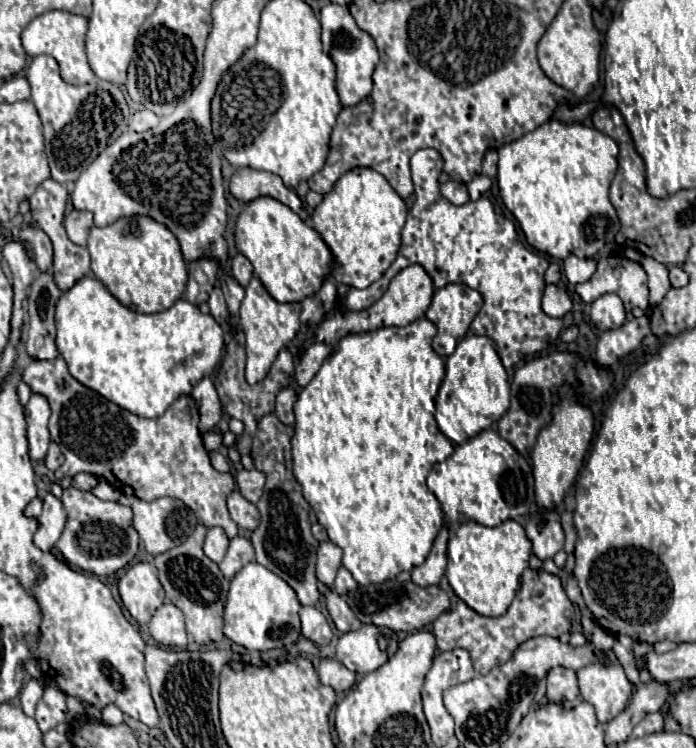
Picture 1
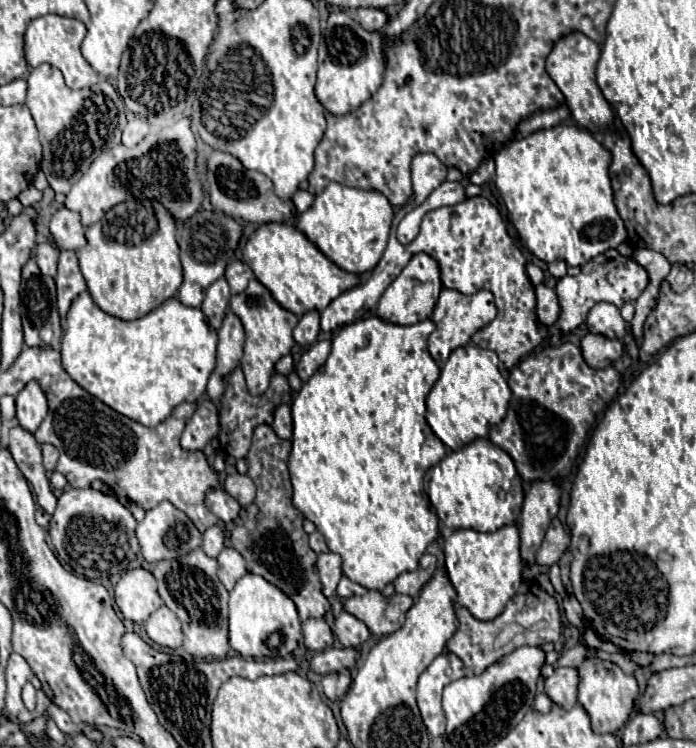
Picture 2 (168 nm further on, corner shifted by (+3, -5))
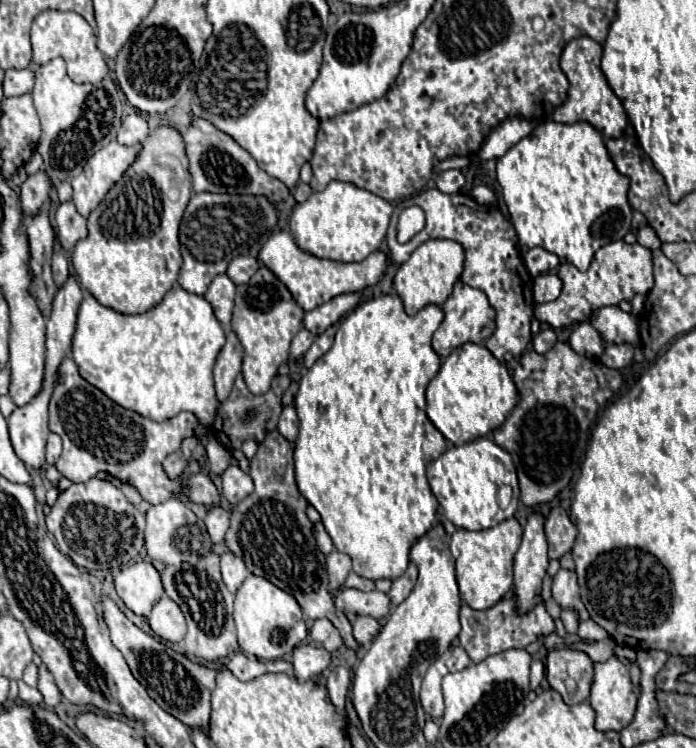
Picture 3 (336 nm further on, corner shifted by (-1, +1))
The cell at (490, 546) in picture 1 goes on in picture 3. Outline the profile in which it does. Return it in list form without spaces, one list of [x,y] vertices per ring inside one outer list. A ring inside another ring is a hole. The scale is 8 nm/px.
[[[505,519],[499,525],[483,531],[459,529],[451,535],[451,555],[455,559],[457,585],[461,599],[473,609],[489,609],[501,601],[513,587],[513,555],[521,543],[519,521]]]

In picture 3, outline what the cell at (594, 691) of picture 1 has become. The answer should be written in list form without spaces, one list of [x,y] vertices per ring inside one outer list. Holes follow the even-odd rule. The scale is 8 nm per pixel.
[[[611,657],[605,663],[595,663],[595,677],[591,685],[589,703],[597,713],[597,719],[595,719],[597,731],[621,731],[623,727],[627,727],[635,715],[639,693],[641,689],[631,683],[627,667],[617,657]]]

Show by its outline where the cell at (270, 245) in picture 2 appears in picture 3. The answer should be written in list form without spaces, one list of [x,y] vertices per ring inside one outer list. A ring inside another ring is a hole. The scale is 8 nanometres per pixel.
[[[287,231],[273,233],[267,243],[261,247],[259,259],[289,287],[291,295],[297,299],[297,303],[305,309],[311,311],[329,299],[345,293],[361,293],[365,287],[373,287],[381,281],[381,277],[387,271],[387,255],[383,251],[371,253],[363,263],[339,263],[339,261],[325,261],[317,259],[305,251],[301,251],[293,237]]]

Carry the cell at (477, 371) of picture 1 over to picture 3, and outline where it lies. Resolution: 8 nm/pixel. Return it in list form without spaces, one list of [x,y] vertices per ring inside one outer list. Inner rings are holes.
[[[465,343],[451,351],[427,385],[427,417],[453,445],[469,443],[503,425],[519,401],[517,387],[503,363],[483,345]]]

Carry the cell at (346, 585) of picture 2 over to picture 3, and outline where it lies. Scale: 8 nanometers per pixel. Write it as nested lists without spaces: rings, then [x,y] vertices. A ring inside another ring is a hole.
[[[349,573],[345,587],[353,587],[353,589],[359,589],[359,591],[373,591],[375,589],[375,583],[371,579],[359,577],[357,573]]]

